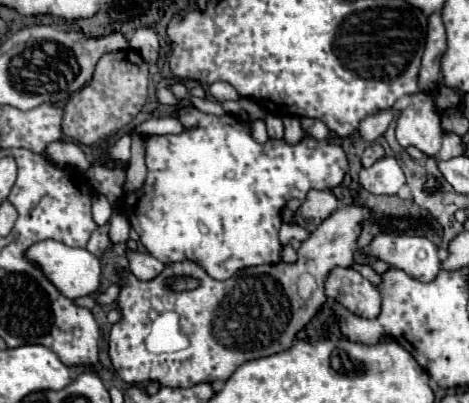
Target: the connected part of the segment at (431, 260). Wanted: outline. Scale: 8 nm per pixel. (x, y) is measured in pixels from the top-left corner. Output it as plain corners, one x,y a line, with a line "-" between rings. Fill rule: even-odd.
383,233
371,241
369,253
423,283
433,281
441,269
437,247
427,237

